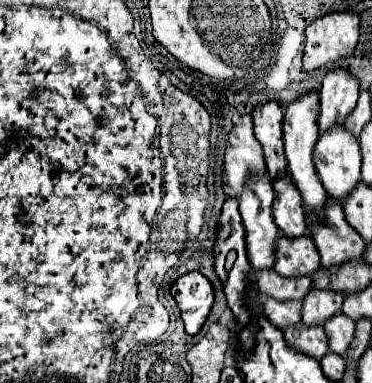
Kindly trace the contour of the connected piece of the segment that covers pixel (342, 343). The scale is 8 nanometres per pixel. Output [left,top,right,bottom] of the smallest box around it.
[324,312,354,356]

